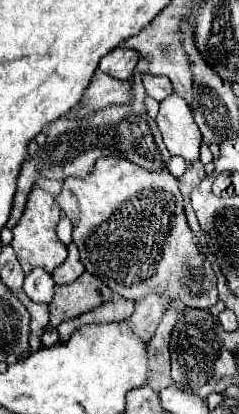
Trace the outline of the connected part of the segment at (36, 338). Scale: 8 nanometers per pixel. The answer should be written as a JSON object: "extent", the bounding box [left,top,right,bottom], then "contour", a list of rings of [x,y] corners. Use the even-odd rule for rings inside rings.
{"extent":[16,292,48,352],"contour":[[[16,292],[16,296],[22,300],[22,304],[26,304],[28,312],[30,312],[30,316],[32,316],[32,322],[30,322],[30,328],[32,328],[30,352],[36,352],[38,348],[42,348],[40,336],[42,336],[42,332],[44,332],[44,326],[48,324],[48,306],[40,306],[40,304],[30,302],[24,292]]]}

